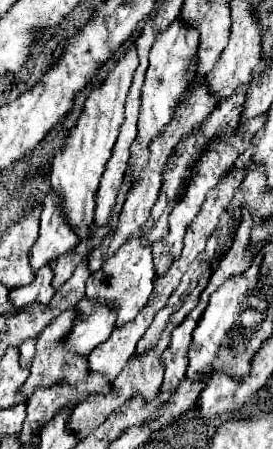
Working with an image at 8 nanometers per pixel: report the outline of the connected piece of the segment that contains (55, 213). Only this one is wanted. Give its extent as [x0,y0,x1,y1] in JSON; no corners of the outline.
[30,191,78,271]

